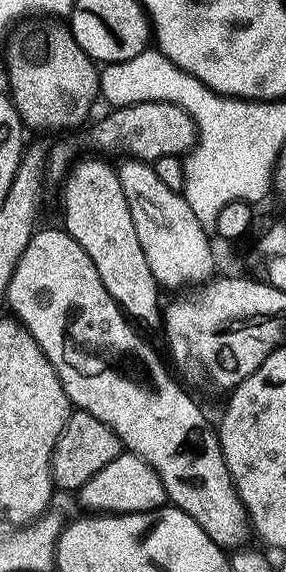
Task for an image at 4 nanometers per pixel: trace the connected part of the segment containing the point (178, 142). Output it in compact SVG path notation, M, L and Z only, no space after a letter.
M142 101L136 105L112 108L87 133L87 141L99 155L119 153L124 149L134 160L158 162L158 157L186 154L195 146L195 124L181 107L168 101Z

